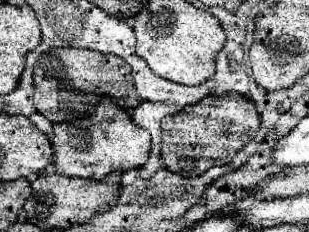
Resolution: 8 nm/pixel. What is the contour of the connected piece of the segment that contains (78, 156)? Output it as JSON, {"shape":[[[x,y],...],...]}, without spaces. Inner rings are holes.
{"shape":[[[109,99],[99,101],[97,111],[91,117],[77,119],[77,121],[63,121],[53,123],[53,149],[55,149],[55,169],[57,173],[65,173],[69,177],[83,177],[83,179],[101,179],[111,171],[127,171],[133,167],[141,167],[151,149],[151,135],[137,127],[129,113]]]}

